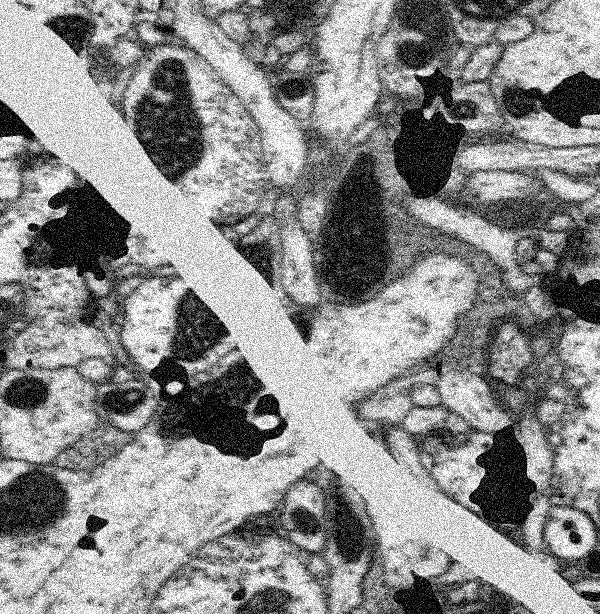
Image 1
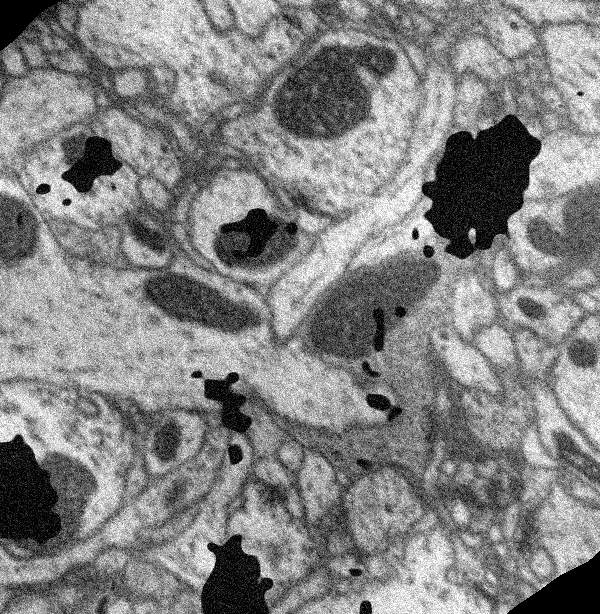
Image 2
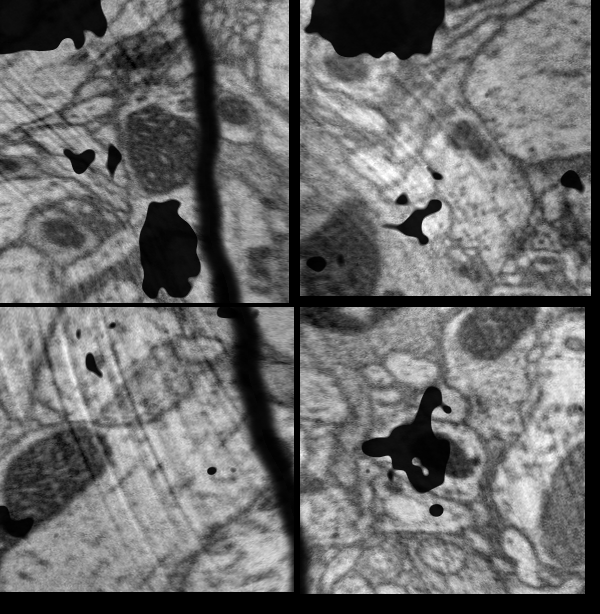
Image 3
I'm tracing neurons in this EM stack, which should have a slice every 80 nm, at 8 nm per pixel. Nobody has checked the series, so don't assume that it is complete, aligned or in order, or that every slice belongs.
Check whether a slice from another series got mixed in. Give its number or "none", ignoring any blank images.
none

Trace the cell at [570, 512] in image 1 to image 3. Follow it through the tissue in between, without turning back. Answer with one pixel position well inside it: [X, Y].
[518, 550]

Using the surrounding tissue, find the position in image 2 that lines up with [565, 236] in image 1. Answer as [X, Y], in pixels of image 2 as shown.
[487, 466]

